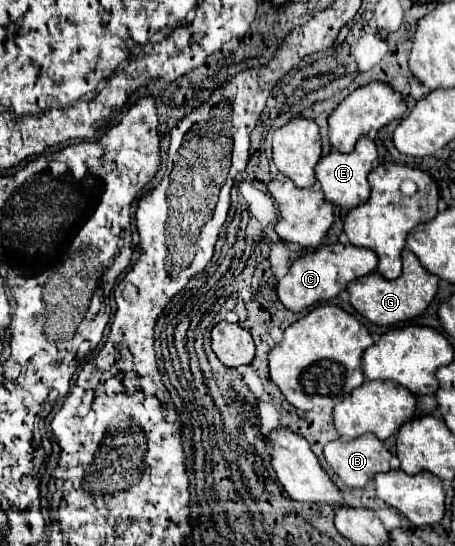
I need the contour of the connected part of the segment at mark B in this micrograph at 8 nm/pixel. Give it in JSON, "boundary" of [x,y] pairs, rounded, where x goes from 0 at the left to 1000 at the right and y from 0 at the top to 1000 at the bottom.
{"boundary":[[[802,793],[785,804],[736,804],[710,819],[719,852],[767,892],[807,888],[829,866],[855,863],[859,830],[846,822],[820,793]]]}

